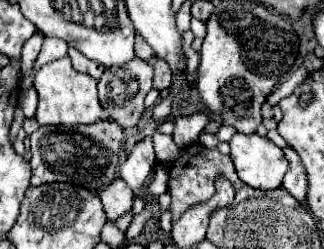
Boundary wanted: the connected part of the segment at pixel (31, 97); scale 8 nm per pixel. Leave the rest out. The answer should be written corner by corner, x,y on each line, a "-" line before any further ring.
30,88
26,92
20,92
20,98
18,98
18,104
24,112
26,118
34,118
34,112
36,112
36,104
38,104
38,96
36,96
36,90

